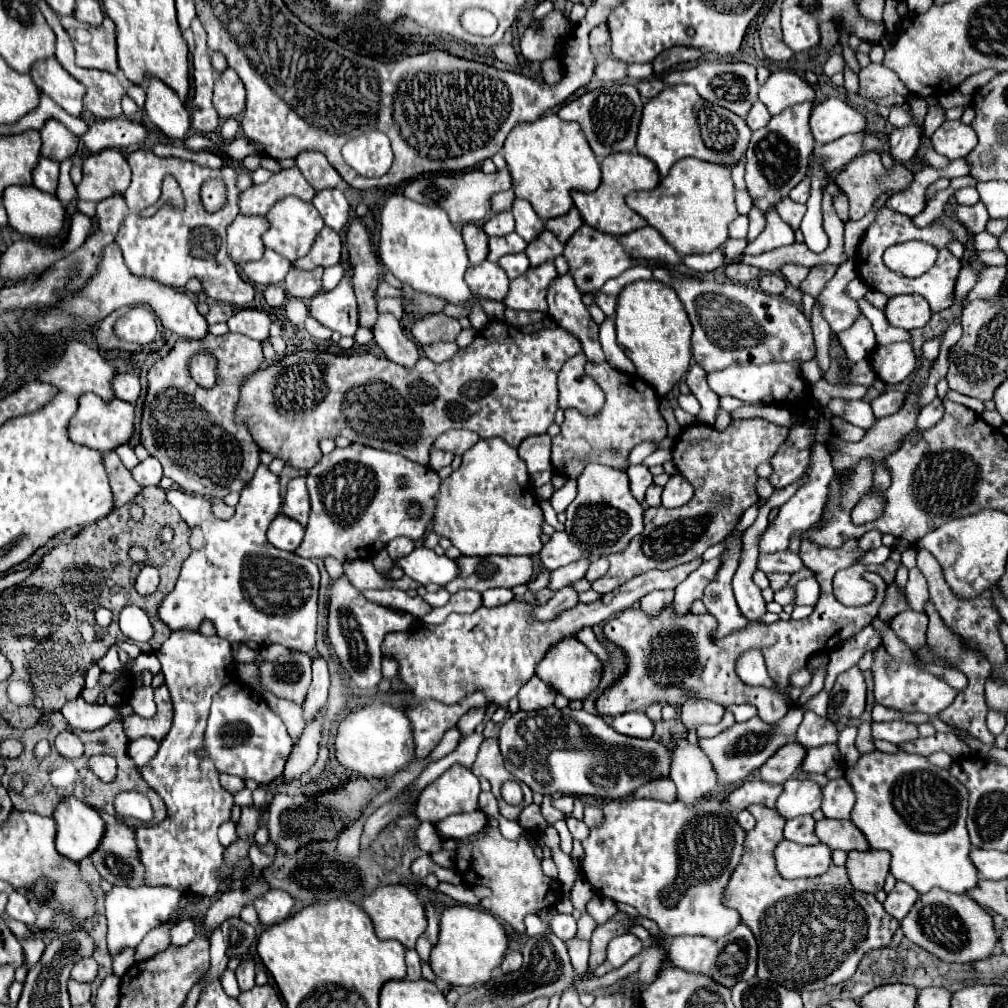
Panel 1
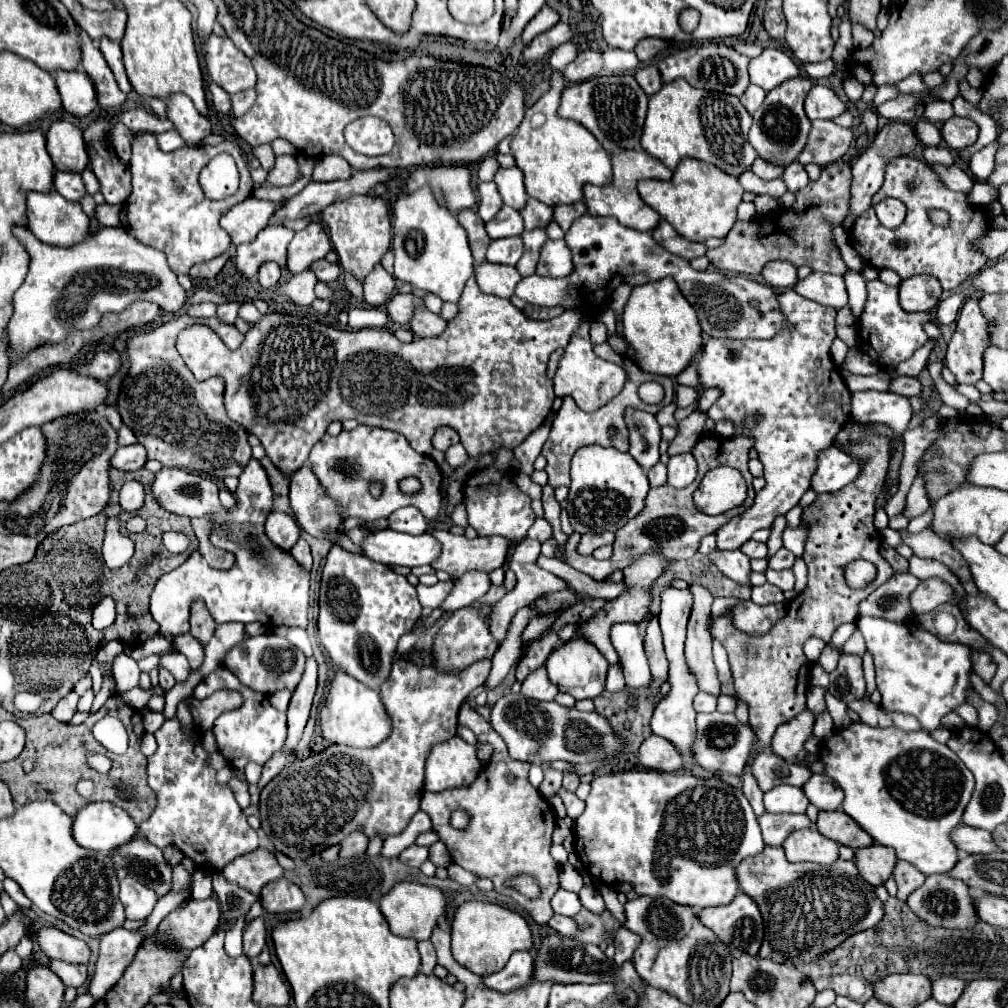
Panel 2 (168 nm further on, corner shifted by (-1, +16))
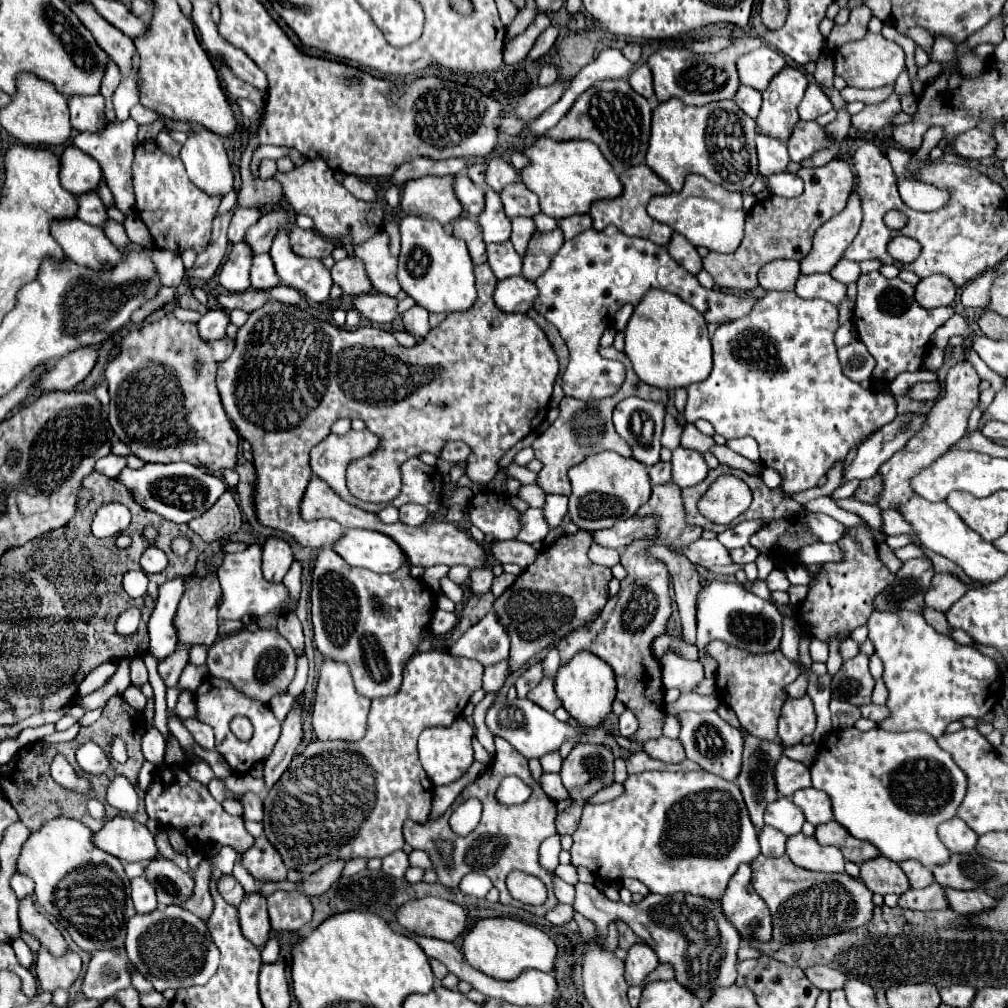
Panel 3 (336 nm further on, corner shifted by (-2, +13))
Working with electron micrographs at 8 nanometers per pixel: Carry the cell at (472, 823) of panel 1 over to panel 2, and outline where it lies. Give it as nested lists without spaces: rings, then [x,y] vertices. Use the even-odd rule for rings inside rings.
[[[455,810],[455,812],[451,814],[451,826],[457,828],[457,830],[467,828],[467,826],[469,826],[469,820],[471,820],[471,816],[469,816],[467,812],[463,812],[463,810]]]

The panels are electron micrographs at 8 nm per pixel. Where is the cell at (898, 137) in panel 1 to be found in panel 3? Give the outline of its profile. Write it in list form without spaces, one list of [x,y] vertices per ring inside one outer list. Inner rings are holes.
[[[856,183],[844,211],[840,211],[840,215],[832,217],[816,231],[812,241],[812,253],[804,261],[800,261],[802,273],[828,273],[842,259],[846,247],[856,237],[856,231],[860,229],[860,219],[862,207]]]

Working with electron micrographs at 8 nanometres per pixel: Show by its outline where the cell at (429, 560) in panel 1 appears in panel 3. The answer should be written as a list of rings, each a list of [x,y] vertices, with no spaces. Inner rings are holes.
[[[346,529],[334,543],[334,551],[348,565],[364,567],[374,573],[394,573],[408,563],[402,547],[392,537],[370,529]]]

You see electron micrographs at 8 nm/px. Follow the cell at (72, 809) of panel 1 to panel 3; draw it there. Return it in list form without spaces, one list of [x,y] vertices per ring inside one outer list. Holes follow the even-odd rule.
[[[118,815],[108,819],[100,831],[92,833],[92,843],[102,847],[102,851],[118,857],[122,863],[150,861],[158,857],[154,835],[146,825],[134,821],[132,817]]]

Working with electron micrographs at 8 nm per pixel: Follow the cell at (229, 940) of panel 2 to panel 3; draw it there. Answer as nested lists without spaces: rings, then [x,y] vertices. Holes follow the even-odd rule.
[[[240,856],[236,860],[233,868],[233,875],[236,880],[242,885],[246,894],[253,894],[259,890],[258,882],[242,867],[240,863]]]

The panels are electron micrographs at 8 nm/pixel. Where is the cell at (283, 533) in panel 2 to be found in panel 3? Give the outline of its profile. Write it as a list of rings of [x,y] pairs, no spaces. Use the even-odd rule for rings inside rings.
[[[268,537],[264,543],[264,557],[262,557],[262,571],[268,581],[282,581],[288,567],[292,565],[294,555],[292,547],[286,539]]]

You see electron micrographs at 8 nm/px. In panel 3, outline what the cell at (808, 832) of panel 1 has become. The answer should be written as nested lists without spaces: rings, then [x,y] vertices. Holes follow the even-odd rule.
[[[764,825],[760,829],[760,849],[762,849],[762,855],[768,855],[768,857],[778,857],[778,855],[784,855],[784,845],[786,845],[786,835],[782,831],[776,831],[776,827],[768,827]]]

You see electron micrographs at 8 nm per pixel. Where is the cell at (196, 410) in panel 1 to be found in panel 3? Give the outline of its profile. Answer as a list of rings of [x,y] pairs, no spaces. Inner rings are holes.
[[[166,315],[156,323],[130,331],[120,341],[118,355],[106,367],[106,383],[112,397],[108,405],[108,421],[118,439],[126,443],[132,453],[146,463],[188,461],[216,475],[224,469],[234,469],[238,463],[240,437],[226,417],[216,387],[216,363],[227,359],[233,351],[232,339],[224,337],[208,343],[206,339],[200,339],[196,323],[182,323],[174,315]],[[196,359],[202,363],[198,375],[194,373]]]

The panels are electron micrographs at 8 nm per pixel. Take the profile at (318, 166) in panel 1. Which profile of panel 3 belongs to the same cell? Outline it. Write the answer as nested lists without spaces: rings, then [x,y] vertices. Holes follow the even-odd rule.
[[[342,175],[342,185],[356,197],[362,201],[374,201],[376,199],[376,191],[362,179],[358,179],[356,175]]]

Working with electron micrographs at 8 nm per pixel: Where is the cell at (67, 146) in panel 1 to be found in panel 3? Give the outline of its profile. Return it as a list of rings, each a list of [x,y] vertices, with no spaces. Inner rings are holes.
[[[72,145],[64,149],[60,157],[60,181],[64,189],[68,189],[74,195],[80,195],[84,191],[96,189],[100,179],[100,167],[92,157],[84,155],[84,151]]]

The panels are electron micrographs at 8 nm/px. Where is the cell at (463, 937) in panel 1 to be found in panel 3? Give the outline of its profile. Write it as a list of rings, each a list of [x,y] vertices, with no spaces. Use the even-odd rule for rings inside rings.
[[[490,917],[476,921],[472,929],[464,935],[462,949],[466,961],[472,967],[480,969],[482,973],[494,979],[506,979],[506,981],[516,979],[524,969],[552,971],[556,959],[556,945],[548,935],[544,935],[540,929],[528,923],[510,917]]]

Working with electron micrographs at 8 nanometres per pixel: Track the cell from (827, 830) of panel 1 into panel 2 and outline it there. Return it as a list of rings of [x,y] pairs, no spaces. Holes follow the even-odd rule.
[[[835,810],[835,812],[819,812],[817,818],[817,830],[827,836],[829,840],[835,840],[843,846],[849,848],[863,848],[863,846],[871,846],[873,840],[867,832],[863,832],[859,828],[859,824],[855,824],[855,820],[851,820],[845,812]]]

